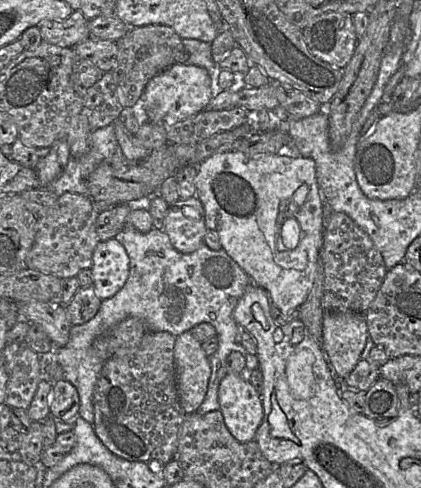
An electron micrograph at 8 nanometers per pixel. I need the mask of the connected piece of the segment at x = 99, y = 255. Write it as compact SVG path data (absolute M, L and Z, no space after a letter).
M118 239L99 241L92 256L91 274L93 289L101 300L121 290L129 275L129 257Z

